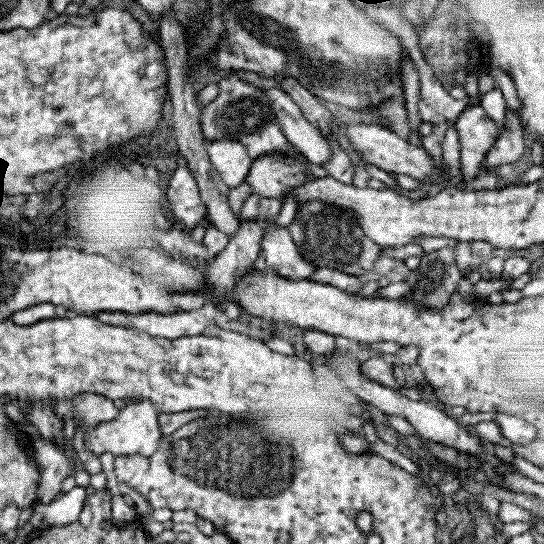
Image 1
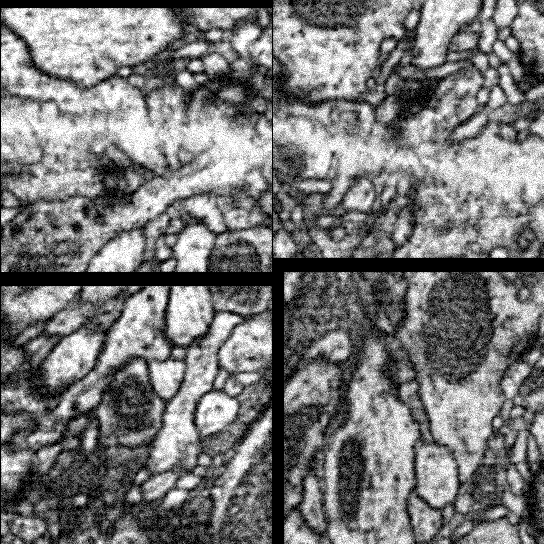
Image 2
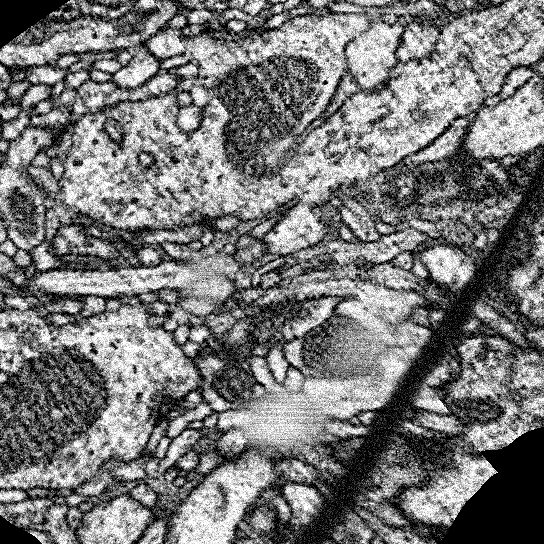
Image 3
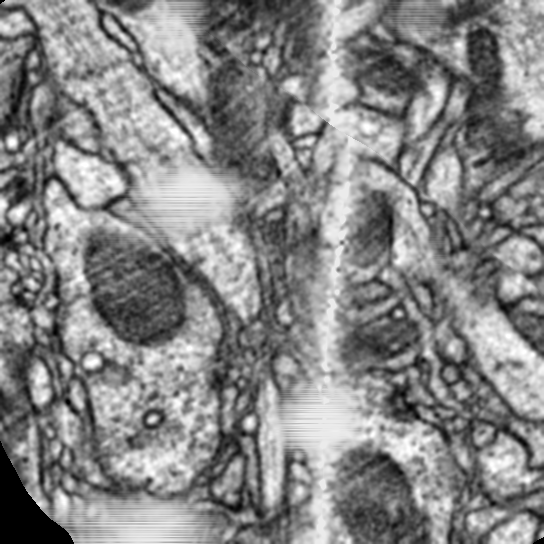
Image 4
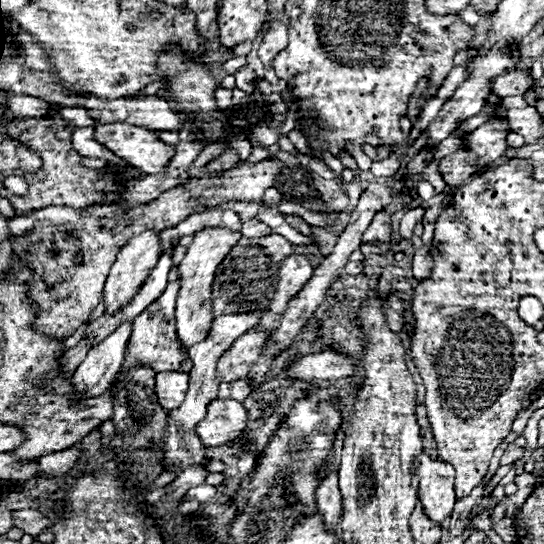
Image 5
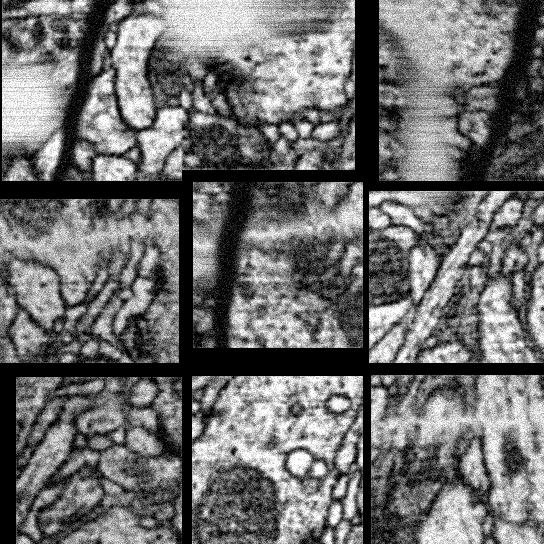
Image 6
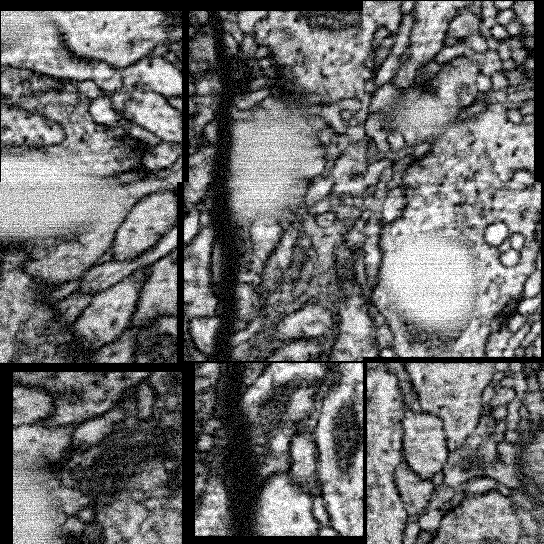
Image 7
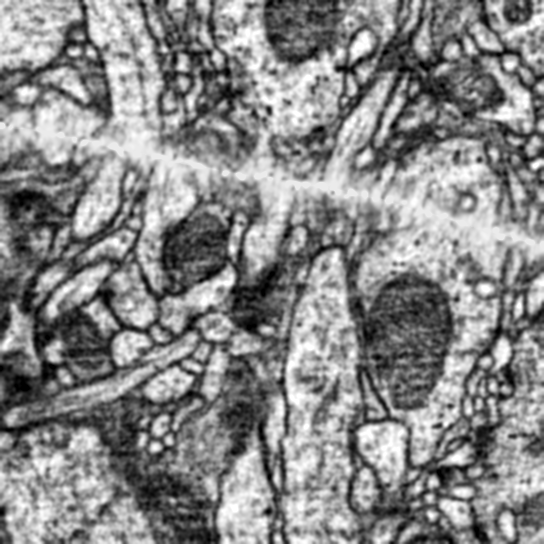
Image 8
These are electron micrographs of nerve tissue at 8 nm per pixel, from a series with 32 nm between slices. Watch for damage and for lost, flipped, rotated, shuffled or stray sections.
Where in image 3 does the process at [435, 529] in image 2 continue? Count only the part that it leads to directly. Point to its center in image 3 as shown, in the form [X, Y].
[419, 38]

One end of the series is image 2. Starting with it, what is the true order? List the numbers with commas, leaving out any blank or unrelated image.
2, 7, 5, 6, 3, 4, 8, 1

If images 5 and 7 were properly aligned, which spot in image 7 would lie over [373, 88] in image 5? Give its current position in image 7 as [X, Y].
[352, 56]

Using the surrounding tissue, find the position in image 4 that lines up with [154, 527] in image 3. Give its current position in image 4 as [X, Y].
[517, 428]

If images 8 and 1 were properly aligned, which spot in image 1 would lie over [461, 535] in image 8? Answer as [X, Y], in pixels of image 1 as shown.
[45, 514]

